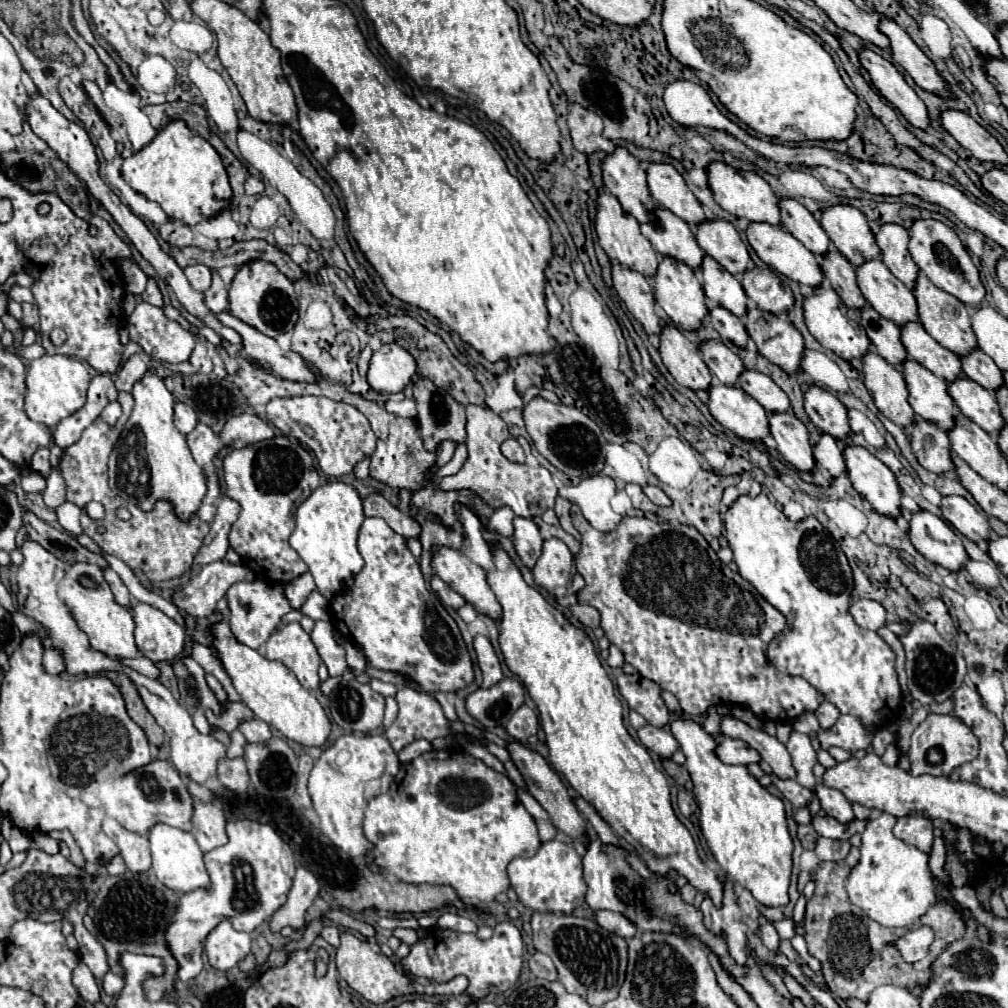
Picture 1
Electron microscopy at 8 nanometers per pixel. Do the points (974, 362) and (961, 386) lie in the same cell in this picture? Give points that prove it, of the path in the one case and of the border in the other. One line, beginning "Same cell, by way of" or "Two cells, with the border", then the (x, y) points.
Two cells, with the border (963, 374), (966, 375), (966, 377), (972, 379), (972, 381), (976, 381), (978, 385), (982, 385), (984, 389), (994, 392)

